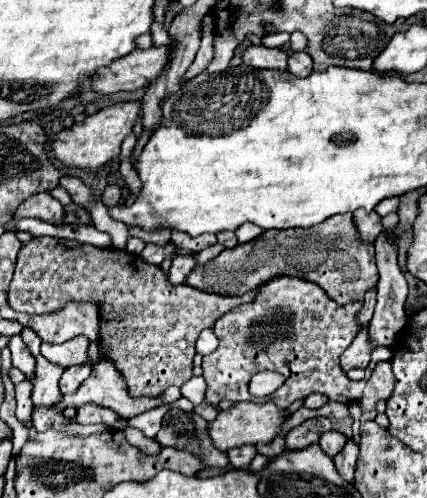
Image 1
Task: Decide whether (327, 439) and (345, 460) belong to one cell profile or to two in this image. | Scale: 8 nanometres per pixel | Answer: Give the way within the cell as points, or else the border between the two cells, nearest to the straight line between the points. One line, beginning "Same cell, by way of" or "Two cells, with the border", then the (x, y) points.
Two cells, with the border (334, 459), (335, 456), (339, 454), (339, 452), (343, 451), (343, 448), (347, 445), (348, 439), (350, 437)

